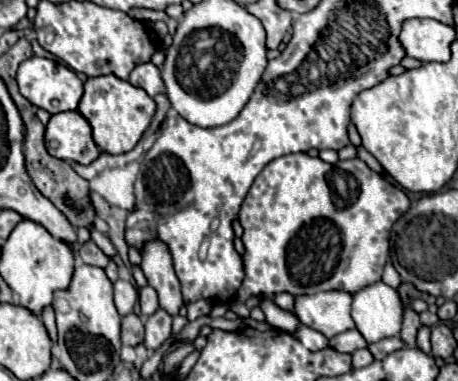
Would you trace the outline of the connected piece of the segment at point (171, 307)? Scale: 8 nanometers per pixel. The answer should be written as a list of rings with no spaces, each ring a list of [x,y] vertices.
[[[149,240],[141,248],[141,270],[159,294],[159,306],[167,310],[171,316],[179,312],[183,306],[183,294],[179,290],[179,280],[175,276],[173,258],[165,242]]]

